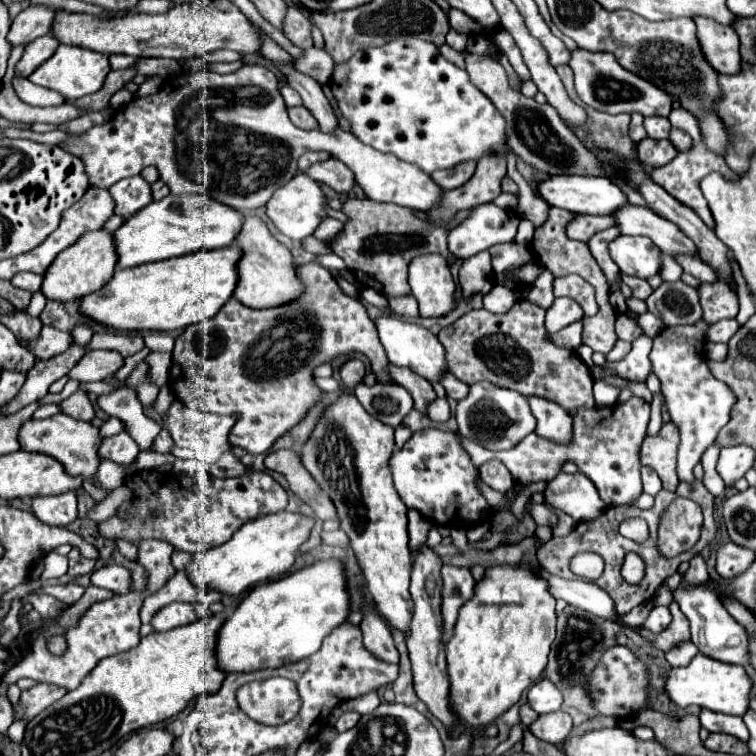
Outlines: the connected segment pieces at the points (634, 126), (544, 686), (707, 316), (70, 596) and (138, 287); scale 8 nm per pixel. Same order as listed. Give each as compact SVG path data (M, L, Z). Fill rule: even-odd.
M633 113L633 115L631 115L629 137L631 137L635 143L639 143L641 139L645 139L645 137L647 137L647 133L643 131L643 115L639 115L639 113Z
M541 679L529 689L527 701L541 715L541 713L559 711L563 697L559 695L559 691L555 691L555 685L549 679Z
M701 283L699 285L699 303L703 309L705 323L717 323L721 319L733 319L739 311L739 301L735 291L725 283Z
M69 583L67 585L43 586L40 589L34 590L32 593L49 594L65 603L67 606L73 605L77 602L85 592L85 588L75 584Z
M229 245L131 269L115 269L115 275L107 285L83 297L81 313L121 331L173 331L209 321L233 297L239 283L237 263L241 257L241 247Z

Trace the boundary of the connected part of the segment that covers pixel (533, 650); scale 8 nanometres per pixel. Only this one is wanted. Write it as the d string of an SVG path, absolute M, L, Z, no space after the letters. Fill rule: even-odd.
M491 567L483 581L477 583L477 595L469 599L455 625L455 635L447 643L447 675L449 705L455 717L469 727L485 727L513 707L523 691L531 687L547 667L547 655L555 639L555 599L547 591L547 581L531 569L523 567Z

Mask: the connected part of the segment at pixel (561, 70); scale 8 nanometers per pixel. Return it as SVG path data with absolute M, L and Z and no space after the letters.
M559 65L559 67L557 67L557 73L559 73L559 77L561 77L561 81L563 81L565 89L567 89L567 95L569 95L577 105L581 105L579 97L575 95L575 89L573 89L573 71L571 71L571 67L569 67L569 65Z

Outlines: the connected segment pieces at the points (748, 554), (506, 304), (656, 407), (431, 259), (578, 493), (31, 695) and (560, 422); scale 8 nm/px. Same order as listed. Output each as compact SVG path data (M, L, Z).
M723 543L717 549L717 563L715 563L715 571L725 577L731 579L733 575L743 573L749 563L755 559L755 551L747 551L745 547L739 547L735 543Z
M497 285L483 297L483 303L485 303L485 309L491 313L507 313L509 307L513 307L517 303L517 297L507 287Z
M653 397L653 403L651 403L651 419L649 419L649 425L647 425L647 435L655 437L661 429L661 397Z
M417 255L409 263L411 293L419 301L421 317L443 317L457 303L455 281L443 255Z
M559 473L553 481L547 483L543 495L551 507L567 513L577 523L595 519L595 515L601 515L607 507L599 499L595 485L583 473Z
M39 683L33 689L21 693L21 705L15 707L15 715L17 715L17 719L19 717L33 719L41 711L45 711L45 707L59 701L65 693L67 693L67 689L63 689L63 687L51 687L49 683Z
M527 397L527 401L537 419L537 435L559 443L565 443L571 437L571 417L567 415L567 411L563 411L563 407L551 403L549 399Z

